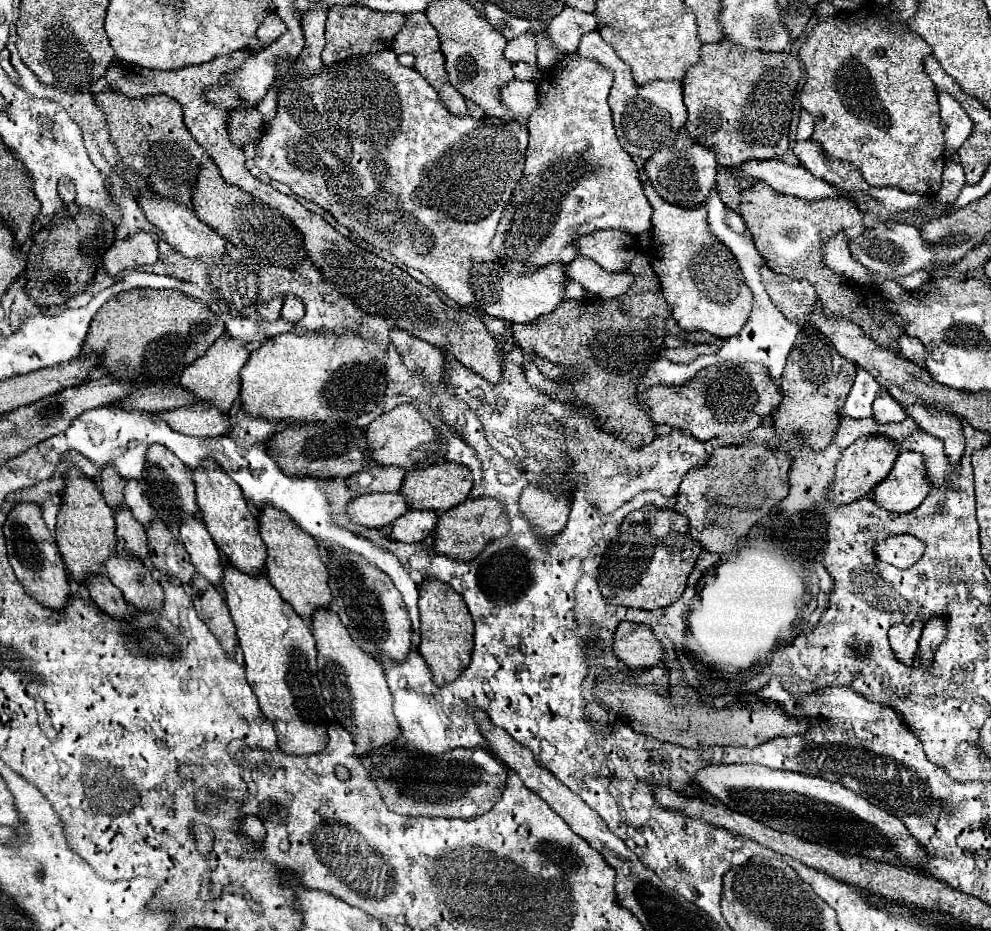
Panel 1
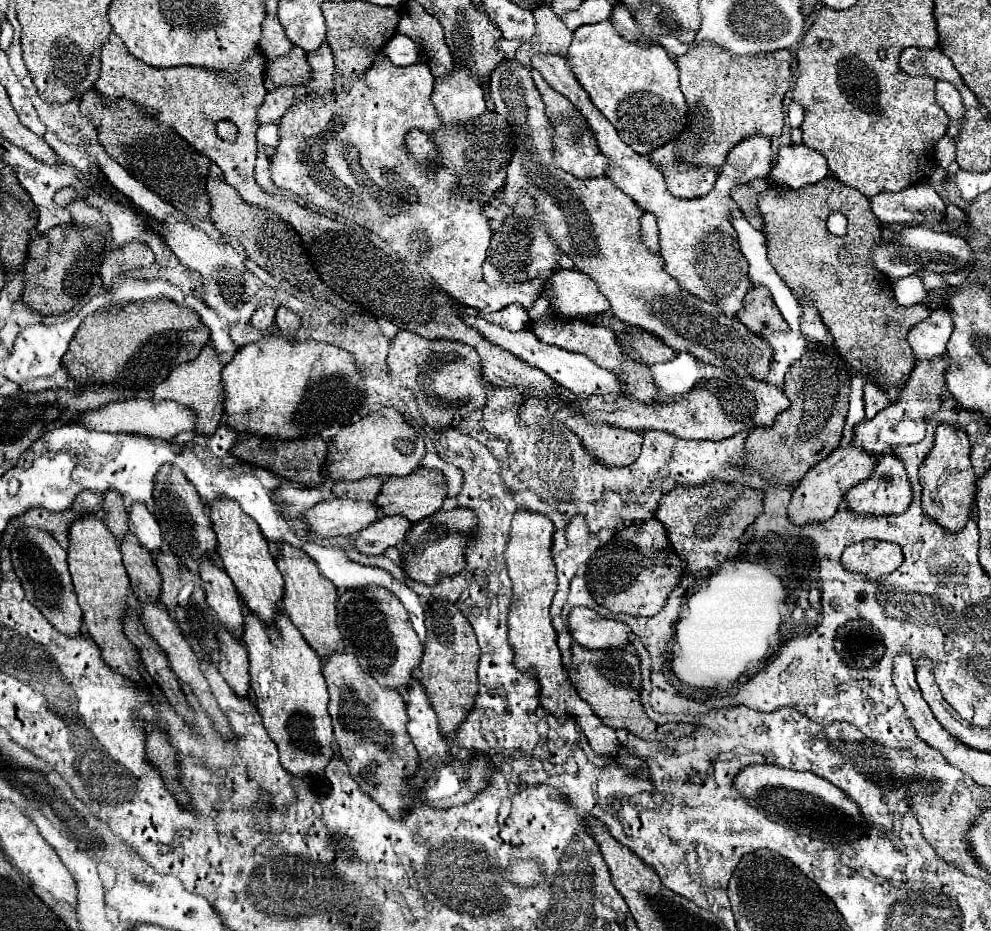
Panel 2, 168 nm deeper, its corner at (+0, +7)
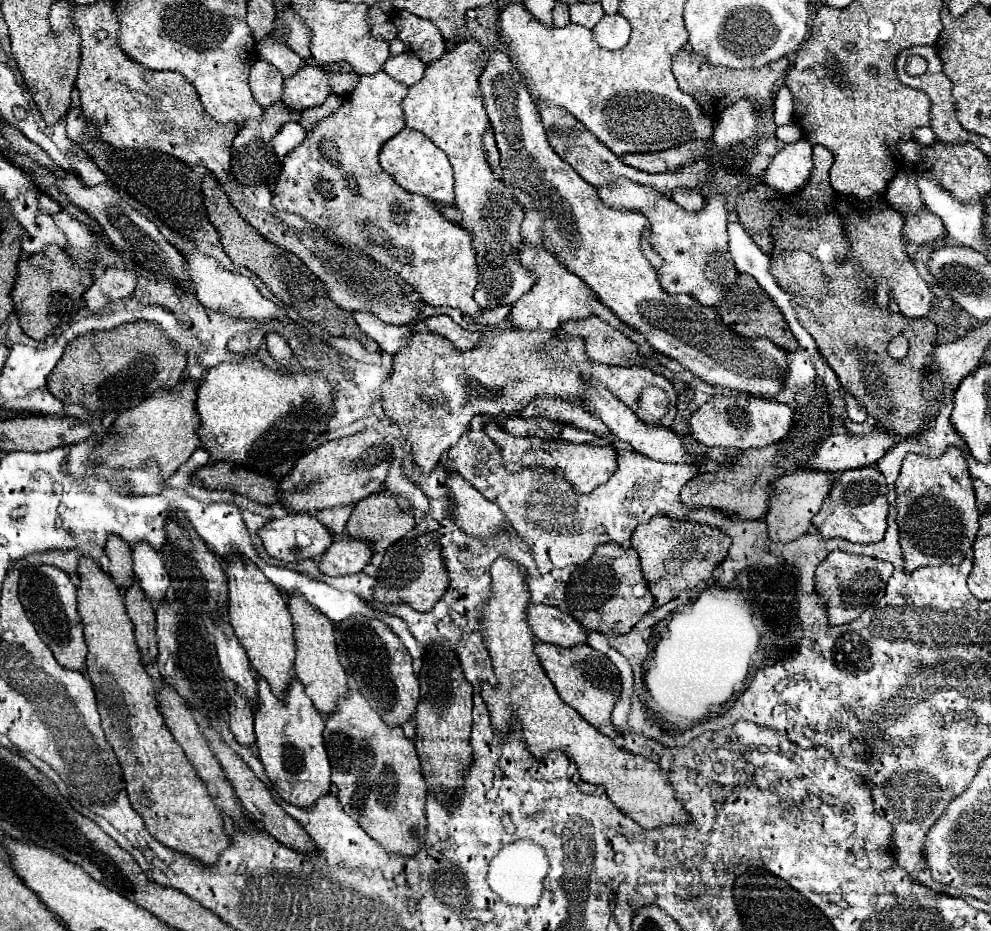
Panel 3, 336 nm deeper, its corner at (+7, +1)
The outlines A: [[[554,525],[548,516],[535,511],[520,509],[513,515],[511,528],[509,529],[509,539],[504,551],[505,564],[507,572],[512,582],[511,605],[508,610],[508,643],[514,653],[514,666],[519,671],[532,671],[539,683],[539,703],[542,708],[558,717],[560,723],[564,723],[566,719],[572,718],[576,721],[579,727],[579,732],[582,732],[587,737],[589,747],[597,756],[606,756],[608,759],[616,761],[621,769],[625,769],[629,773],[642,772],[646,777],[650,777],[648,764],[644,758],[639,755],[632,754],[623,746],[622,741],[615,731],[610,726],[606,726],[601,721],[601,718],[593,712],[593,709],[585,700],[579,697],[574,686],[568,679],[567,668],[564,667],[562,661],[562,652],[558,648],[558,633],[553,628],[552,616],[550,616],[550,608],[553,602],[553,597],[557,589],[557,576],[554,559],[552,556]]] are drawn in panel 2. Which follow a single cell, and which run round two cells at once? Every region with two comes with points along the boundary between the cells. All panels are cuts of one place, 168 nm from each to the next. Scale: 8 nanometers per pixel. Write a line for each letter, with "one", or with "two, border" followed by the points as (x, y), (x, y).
A: one

